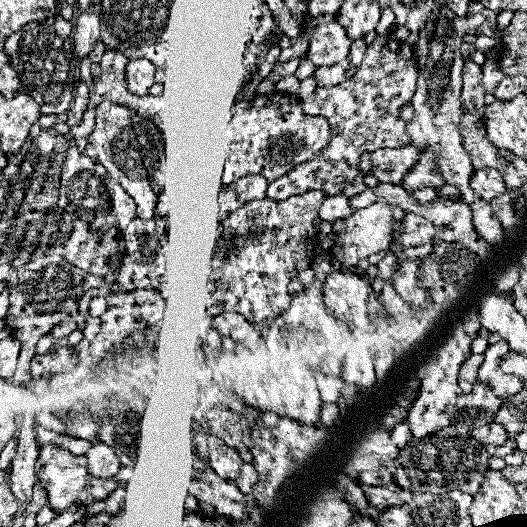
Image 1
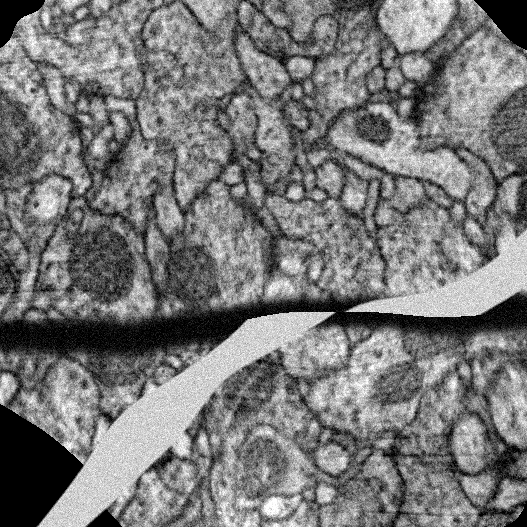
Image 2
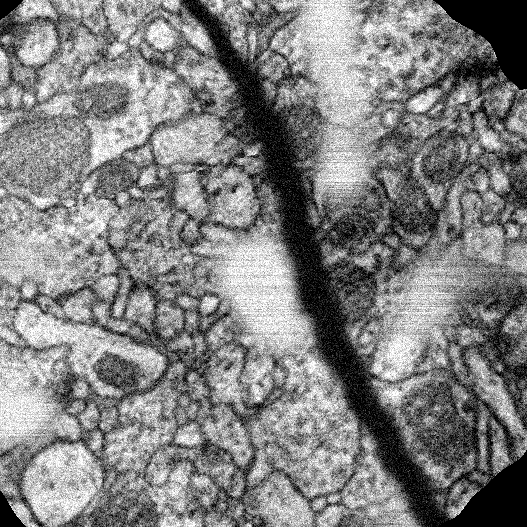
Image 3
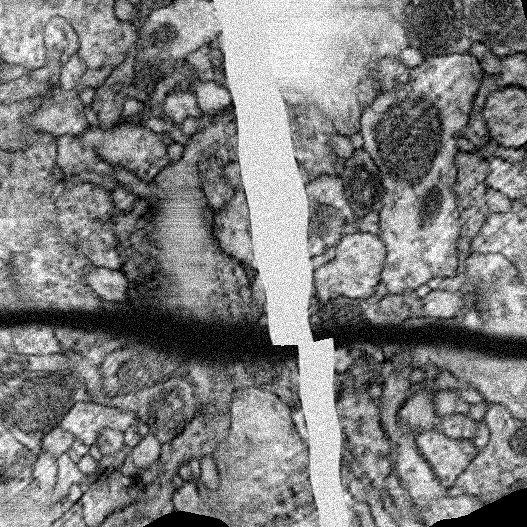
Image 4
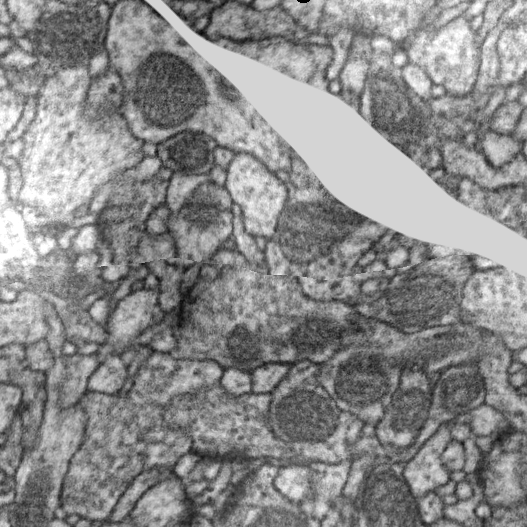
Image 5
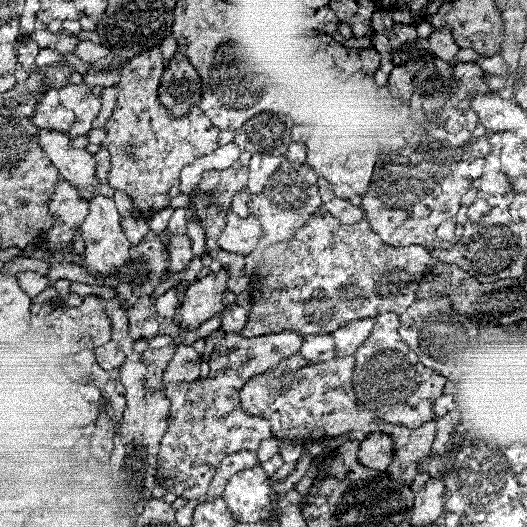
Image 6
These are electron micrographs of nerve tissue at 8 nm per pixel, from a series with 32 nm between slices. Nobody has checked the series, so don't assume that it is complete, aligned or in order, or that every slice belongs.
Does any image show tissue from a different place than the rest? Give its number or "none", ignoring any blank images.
none

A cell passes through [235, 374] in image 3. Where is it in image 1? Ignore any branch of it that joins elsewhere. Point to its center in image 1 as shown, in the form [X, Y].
[366, 232]

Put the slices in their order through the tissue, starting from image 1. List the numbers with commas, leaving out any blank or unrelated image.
1, 6, 5, 4, 2, 3

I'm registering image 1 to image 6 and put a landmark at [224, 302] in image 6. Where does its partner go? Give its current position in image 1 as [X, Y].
[344, 224]

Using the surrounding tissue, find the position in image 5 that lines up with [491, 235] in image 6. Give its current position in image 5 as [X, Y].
[421, 286]

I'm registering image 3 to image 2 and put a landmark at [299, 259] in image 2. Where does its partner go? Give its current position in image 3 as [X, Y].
[208, 239]

